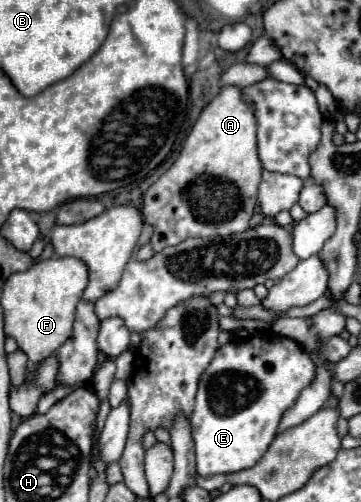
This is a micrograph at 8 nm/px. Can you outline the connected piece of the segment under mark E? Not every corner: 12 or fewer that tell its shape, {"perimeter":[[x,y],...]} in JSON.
{"perimeter":[[300,344],[220,346],[190,416],[198,476],[252,468],[312,378]]}

